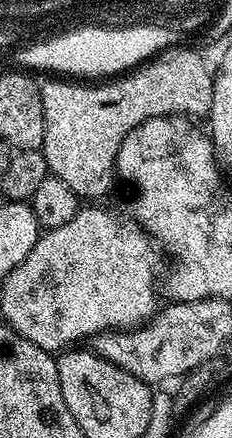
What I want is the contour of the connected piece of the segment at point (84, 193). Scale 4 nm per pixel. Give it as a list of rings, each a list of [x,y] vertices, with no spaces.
[[[172,47],[142,67],[102,83],[80,83],[75,79],[47,79],[51,80],[47,82],[44,80],[39,87],[41,107],[45,111],[45,135],[41,152],[47,164],[48,174],[73,187],[73,191],[81,199],[103,197],[110,191],[111,184],[116,184],[115,160],[123,140],[129,135],[129,131],[137,128],[142,121],[147,121],[150,117],[172,115],[186,115],[191,119],[206,118],[211,111],[215,86],[212,66],[210,69],[203,62],[202,55],[194,53],[194,48],[179,48]]]

